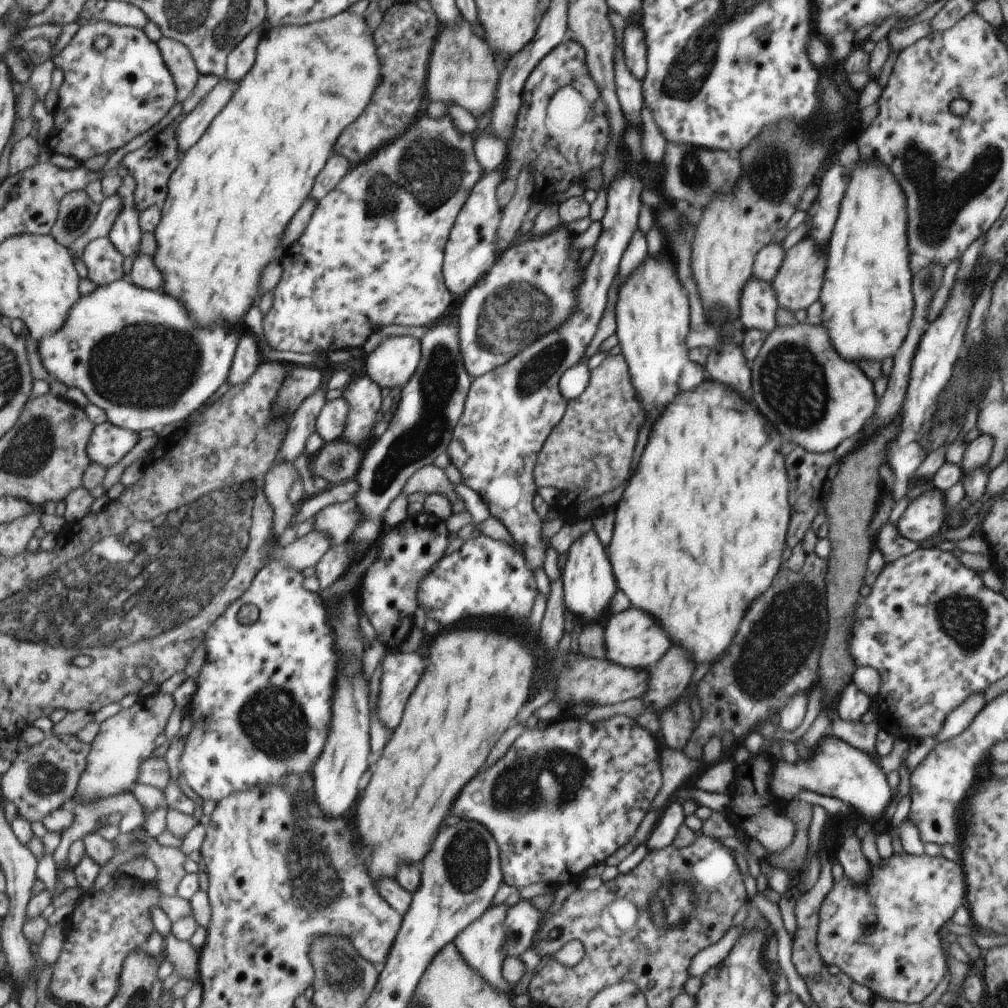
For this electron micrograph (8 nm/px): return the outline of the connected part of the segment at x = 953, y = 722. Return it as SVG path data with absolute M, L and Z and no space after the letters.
M969 694L955 710L949 712L941 730L935 736L935 742L945 742L963 732L983 706L983 694Z

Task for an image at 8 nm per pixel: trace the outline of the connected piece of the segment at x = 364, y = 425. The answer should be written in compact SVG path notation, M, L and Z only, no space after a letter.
M366 375L347 384L342 397L349 402L349 416L341 440L358 446L374 432L383 392L379 384Z

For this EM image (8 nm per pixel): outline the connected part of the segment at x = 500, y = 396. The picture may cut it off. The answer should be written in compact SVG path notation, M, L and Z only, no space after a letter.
M623 168L619 176L609 184L606 192L606 208L601 216L602 225L601 238L594 245L595 252L591 256L587 266L582 270L581 284L577 288L577 300L575 300L575 310L571 316L555 326L551 332L541 336L535 343L523 348L519 355L507 360L502 367L496 367L494 371L487 372L486 375L475 378L475 384L470 384L471 392L467 392L467 408L463 408L463 420L459 420L459 428L455 428L455 436L451 436L451 444L447 444L447 456L449 463L453 464L459 474L463 485L476 492L482 502L487 506L489 515L496 518L511 536L514 543L522 548L522 554L527 560L528 568L543 568L543 556L545 548L549 543L544 543L541 539L542 521L535 510L531 508L531 500L535 496L535 484L533 478L534 465L537 463L537 452L541 449L541 442L545 440L547 434L553 426L557 426L561 421L565 409L565 400L559 392L559 378L561 374L571 368L575 362L581 360L585 348L590 343L598 322L601 318L607 301L607 288L617 272L619 258L637 228L637 212L639 212L639 192L643 190L641 176L635 170Z

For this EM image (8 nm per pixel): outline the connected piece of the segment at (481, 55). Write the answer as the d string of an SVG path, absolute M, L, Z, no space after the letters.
M463 19L453 28L443 28L439 40L435 40L427 72L427 100L440 101L445 106L450 102L459 105L476 120L493 106L499 77L499 67L489 54L487 44L481 40L477 29Z

